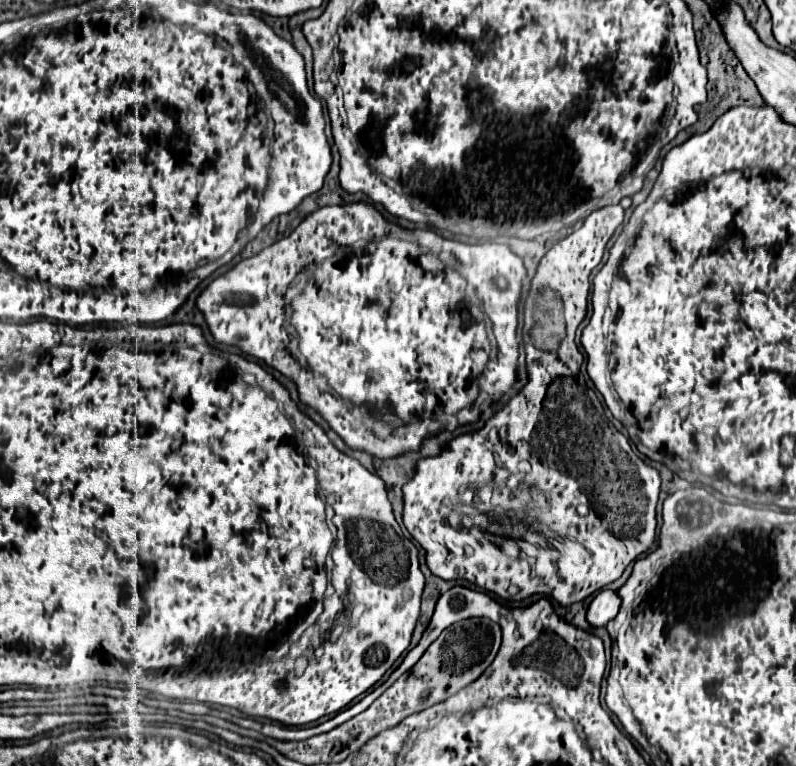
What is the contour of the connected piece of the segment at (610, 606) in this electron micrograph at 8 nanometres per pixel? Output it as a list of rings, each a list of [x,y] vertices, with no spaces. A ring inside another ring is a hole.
[[[601,590],[587,608],[587,622],[591,626],[605,626],[619,612],[621,598],[613,590]]]

